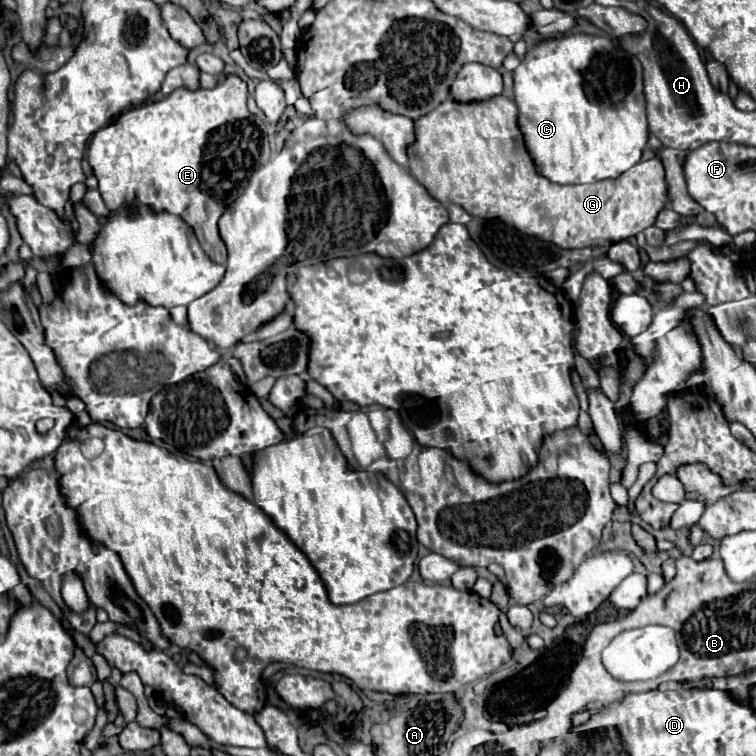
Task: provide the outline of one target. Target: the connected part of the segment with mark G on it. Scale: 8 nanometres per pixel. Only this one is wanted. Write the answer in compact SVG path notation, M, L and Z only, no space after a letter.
M493 96L483 102L457 102L447 98L439 108L427 112L415 124L415 144L407 148L411 174L429 190L433 198L443 204L459 204L467 214L485 220L497 218L523 234L535 236L545 242L553 242L559 248L585 248L585 246L605 246L621 242L647 226L655 224L657 214L667 206L665 194L665 170L659 158L639 162L615 180L599 180L593 184L563 186L551 184L547 178L539 176L533 160L529 158L523 134L517 126L517 106L505 96Z

